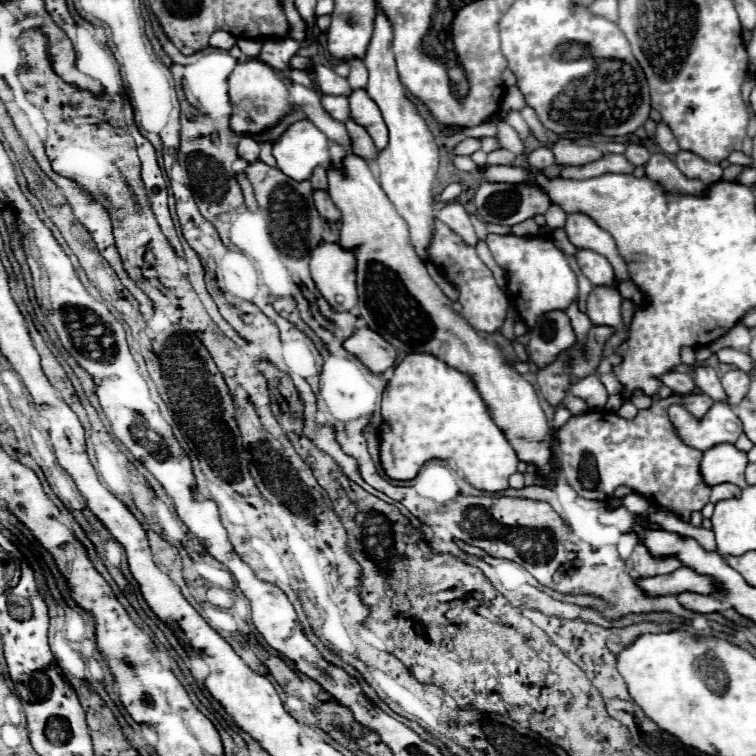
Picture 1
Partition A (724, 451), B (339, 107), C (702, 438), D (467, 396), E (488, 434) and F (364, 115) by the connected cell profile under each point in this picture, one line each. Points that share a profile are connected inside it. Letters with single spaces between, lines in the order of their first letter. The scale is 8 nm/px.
A
B
C
D E
F

